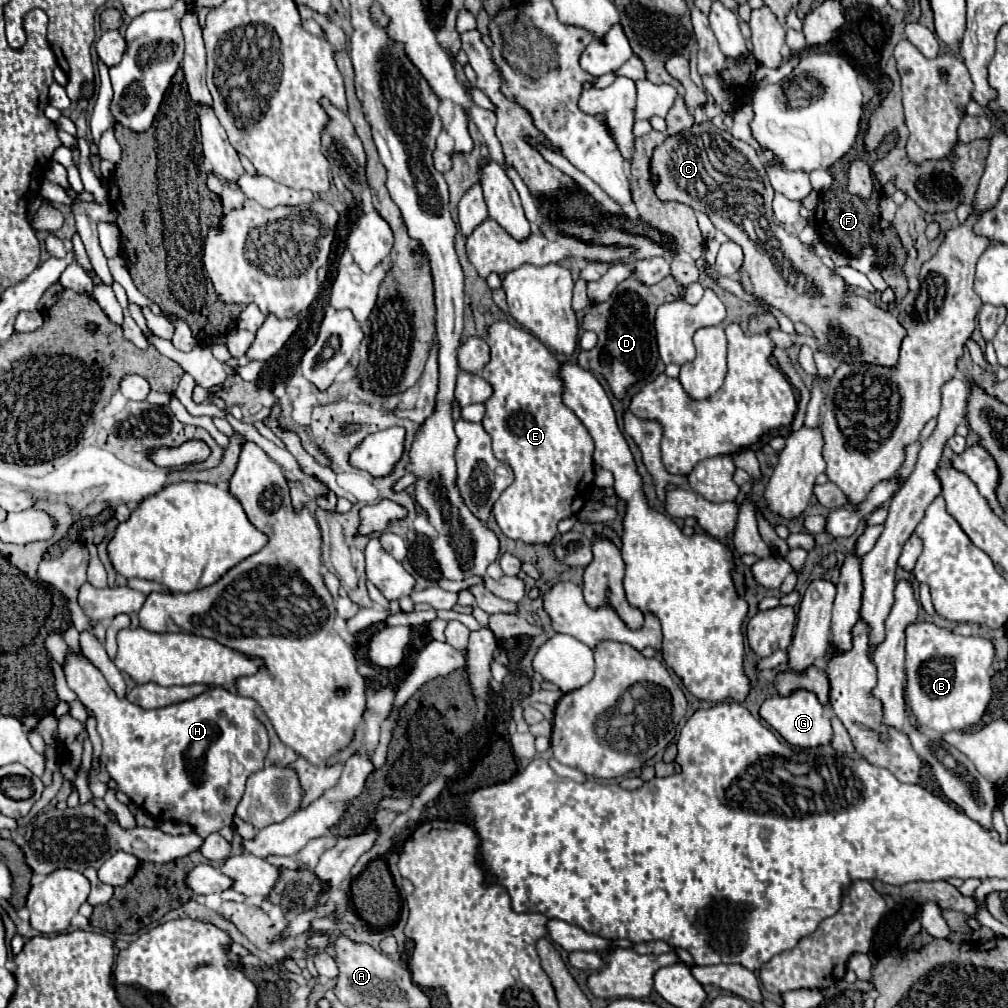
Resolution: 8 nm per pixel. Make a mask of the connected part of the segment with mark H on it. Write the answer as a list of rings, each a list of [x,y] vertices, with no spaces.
[[[68,651],[64,673],[68,687],[96,715],[98,733],[104,747],[100,761],[104,763],[110,777],[118,783],[120,791],[124,791],[156,821],[188,823],[200,837],[206,837],[224,825],[232,825],[232,817],[244,793],[246,779],[264,767],[268,753],[268,733],[254,715],[258,705],[254,699],[240,697],[222,687],[208,687],[202,695],[184,703],[148,711],[130,703],[128,699],[118,699],[100,669],[96,669],[94,663],[82,653]]]

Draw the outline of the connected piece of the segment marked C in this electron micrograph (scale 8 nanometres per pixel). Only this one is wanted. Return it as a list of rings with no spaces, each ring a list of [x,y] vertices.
[[[710,121],[694,123],[690,129],[666,137],[666,141],[654,149],[650,159],[650,175],[654,179],[654,191],[660,199],[678,201],[692,207],[694,211],[706,213],[718,231],[740,243],[744,249],[744,263],[740,267],[740,283],[744,291],[782,311],[790,319],[804,319],[804,325],[814,331],[822,351],[830,359],[838,363],[872,363],[880,367],[896,367],[900,343],[904,339],[904,327],[900,325],[898,317],[894,313],[882,311],[864,297],[848,297],[846,283],[832,275],[830,267],[826,267],[806,245],[802,245],[796,235],[786,233],[782,225],[774,223],[774,189],[768,183],[760,155],[748,143],[732,137],[728,131],[718,129]]]

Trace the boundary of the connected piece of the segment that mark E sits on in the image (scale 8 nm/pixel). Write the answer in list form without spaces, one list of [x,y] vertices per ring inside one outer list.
[[[496,321],[488,327],[486,341],[490,345],[490,361],[480,371],[480,377],[492,385],[492,397],[484,403],[486,415],[482,425],[492,437],[494,455],[508,463],[514,471],[514,483],[500,495],[492,511],[506,537],[520,539],[524,543],[550,543],[556,535],[558,521],[578,515],[592,495],[594,442],[582,421],[564,407],[560,399],[562,383],[556,377],[560,363],[552,357],[540,339],[520,325]]]

